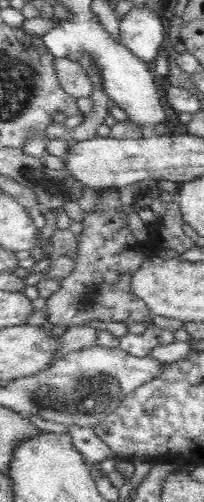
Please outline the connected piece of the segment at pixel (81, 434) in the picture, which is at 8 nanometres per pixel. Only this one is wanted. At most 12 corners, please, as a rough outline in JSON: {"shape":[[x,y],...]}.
{"shape":[[70,424],[72,444],[90,470],[114,456],[94,428]]}

